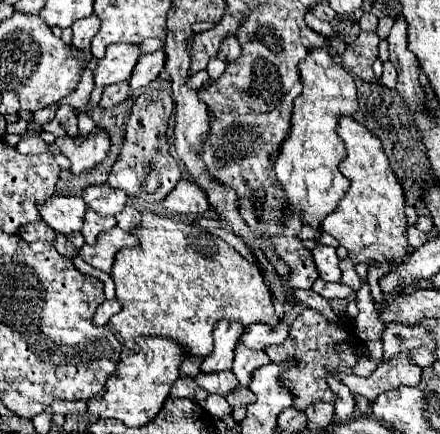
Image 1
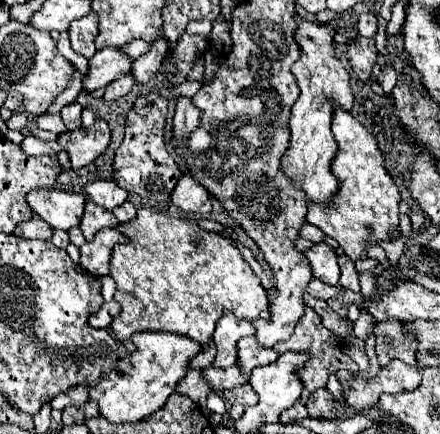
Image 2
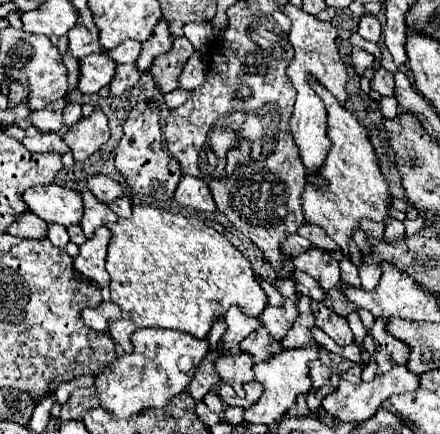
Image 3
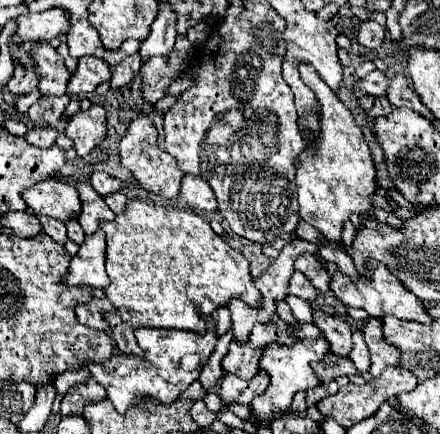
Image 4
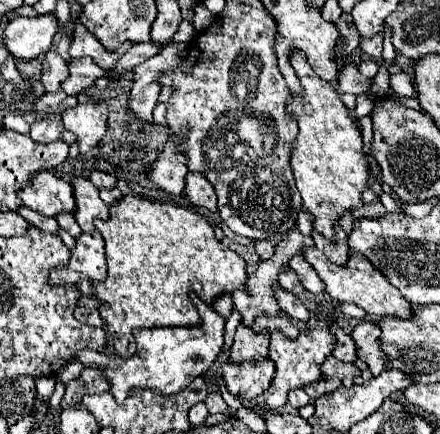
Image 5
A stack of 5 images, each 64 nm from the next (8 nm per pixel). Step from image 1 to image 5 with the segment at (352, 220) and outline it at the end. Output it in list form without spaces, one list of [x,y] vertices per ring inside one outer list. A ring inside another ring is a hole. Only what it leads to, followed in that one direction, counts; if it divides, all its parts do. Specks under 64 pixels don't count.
[[[292,50],[290,64],[300,80],[302,92],[288,98],[288,112],[298,122],[298,136],[290,150],[290,166],[296,178],[298,192],[304,208],[314,214],[314,228],[326,238],[334,238],[334,222],[346,208],[362,206],[360,192],[368,188],[368,162],[362,156],[360,130],[342,104],[332,84],[318,78],[318,74],[306,62],[304,52]]]

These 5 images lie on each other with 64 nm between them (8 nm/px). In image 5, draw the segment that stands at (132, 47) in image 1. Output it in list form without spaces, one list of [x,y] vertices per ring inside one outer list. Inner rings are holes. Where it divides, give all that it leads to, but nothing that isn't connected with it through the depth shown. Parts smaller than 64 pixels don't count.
[[[88,58],[70,60],[68,70],[70,70],[70,76],[64,80],[64,84],[60,84],[60,90],[68,96],[76,96],[82,90],[88,90],[98,78],[102,78],[106,74],[102,68],[98,68]]]

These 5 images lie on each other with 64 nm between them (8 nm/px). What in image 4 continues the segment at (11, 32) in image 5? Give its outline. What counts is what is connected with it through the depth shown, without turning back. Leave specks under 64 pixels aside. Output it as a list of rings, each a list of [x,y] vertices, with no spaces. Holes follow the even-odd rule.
[[[50,8],[38,14],[24,14],[16,18],[16,32],[12,34],[14,44],[24,42],[50,42],[62,32],[70,30],[70,20],[62,8]]]

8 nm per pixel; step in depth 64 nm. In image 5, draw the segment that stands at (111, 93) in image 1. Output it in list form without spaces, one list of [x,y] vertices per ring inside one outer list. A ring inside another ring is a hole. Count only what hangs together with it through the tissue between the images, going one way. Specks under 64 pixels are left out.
[[[140,42],[140,44],[134,44],[122,58],[120,58],[120,64],[112,70],[112,74],[126,74],[126,72],[132,72],[134,66],[142,64],[146,58],[150,56],[156,56],[160,52],[160,44],[152,44],[152,42]]]

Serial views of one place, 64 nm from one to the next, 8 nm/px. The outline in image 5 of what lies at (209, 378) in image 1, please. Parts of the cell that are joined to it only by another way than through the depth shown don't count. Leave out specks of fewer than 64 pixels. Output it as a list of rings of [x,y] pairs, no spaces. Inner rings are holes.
[[[240,322],[234,336],[234,344],[230,348],[230,360],[236,364],[242,360],[260,360],[260,356],[268,354],[268,344],[270,344],[268,332],[258,334],[244,322]]]

